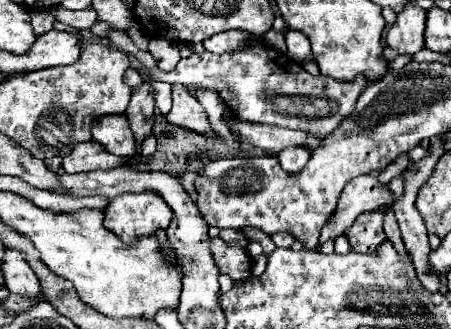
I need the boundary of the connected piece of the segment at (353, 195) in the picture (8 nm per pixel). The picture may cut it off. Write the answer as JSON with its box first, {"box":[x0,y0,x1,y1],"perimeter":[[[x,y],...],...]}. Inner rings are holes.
{"box":[319,174,395,246],"perimeter":[[[373,174],[357,176],[341,192],[333,220],[329,220],[329,224],[323,226],[319,246],[328,240],[335,240],[337,236],[341,236],[341,232],[345,228],[349,228],[349,224],[353,224],[353,220],[361,212],[377,210],[381,206],[391,206],[393,202],[395,202],[393,192],[389,190],[387,184],[381,184],[377,180],[377,176],[373,176]]]}

